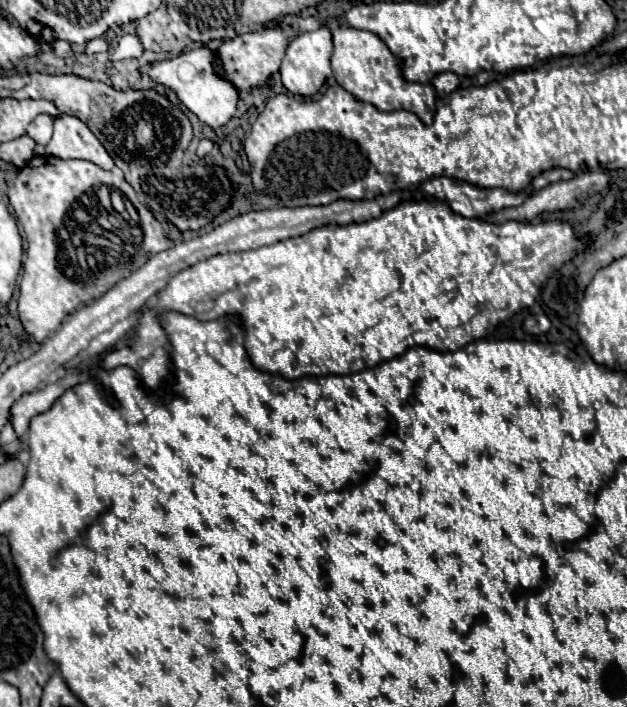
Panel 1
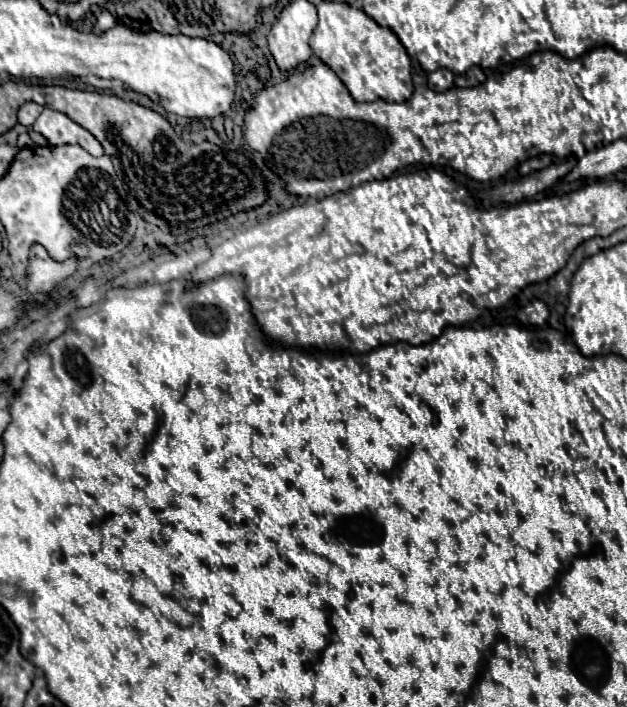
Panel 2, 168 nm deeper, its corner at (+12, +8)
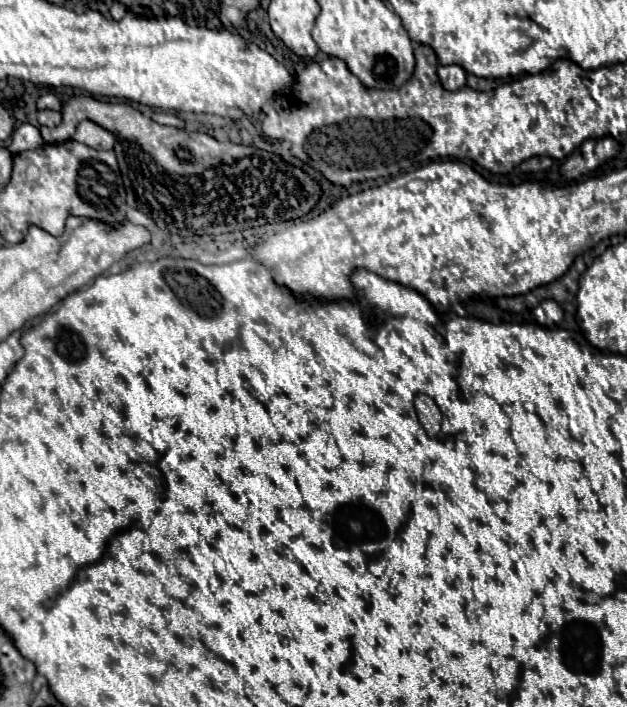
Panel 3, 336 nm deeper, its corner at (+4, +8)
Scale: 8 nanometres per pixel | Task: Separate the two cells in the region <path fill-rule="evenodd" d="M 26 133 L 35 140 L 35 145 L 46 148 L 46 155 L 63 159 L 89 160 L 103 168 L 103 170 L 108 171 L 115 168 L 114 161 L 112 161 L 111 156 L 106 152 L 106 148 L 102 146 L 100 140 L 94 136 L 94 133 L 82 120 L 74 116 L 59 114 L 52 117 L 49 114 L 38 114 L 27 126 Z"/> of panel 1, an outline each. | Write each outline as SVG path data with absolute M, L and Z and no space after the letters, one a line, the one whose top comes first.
M38 114L30 125L27 126L26 133L35 140L35 145L45 147L53 134L54 117L49 114Z
M59 114L54 117L52 138L45 148L46 155L56 158L89 160L108 171L115 168L100 140L74 116Z

